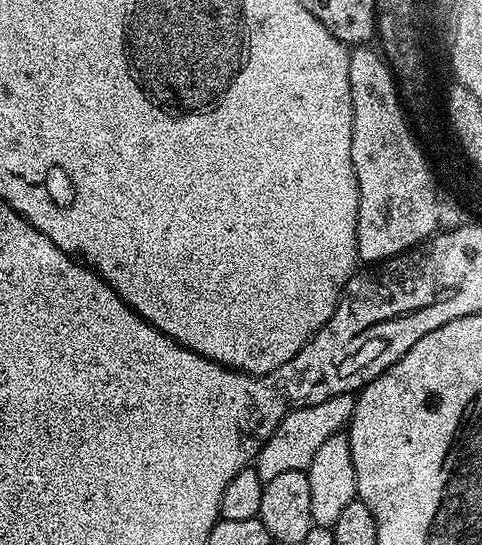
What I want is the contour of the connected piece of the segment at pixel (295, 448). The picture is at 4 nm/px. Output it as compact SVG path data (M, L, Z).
M349 393L336 395L319 406L290 409L255 457L255 467L260 480L267 482L288 470L298 472L308 469L311 458L315 456L316 450L319 450L323 442L333 435L338 435L352 420L355 404L356 395Z

